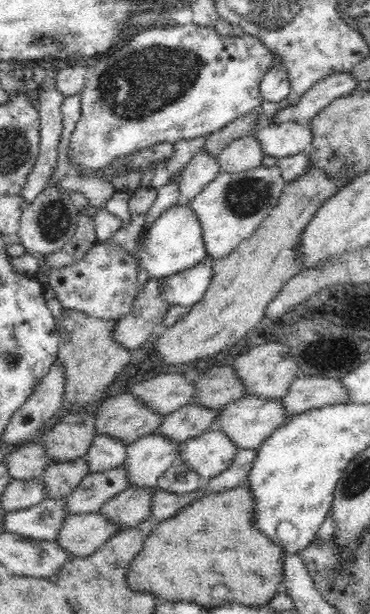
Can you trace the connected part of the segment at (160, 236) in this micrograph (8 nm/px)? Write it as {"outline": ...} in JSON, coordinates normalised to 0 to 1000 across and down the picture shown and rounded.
{"outline":[[[486,329],[457,336],[416,358],[381,386],[373,412],[362,417],[368,433],[386,433],[405,454],[441,454],[481,446],[541,430],[557,419],[562,412],[551,402],[541,357],[514,332],[495,334]]]}

